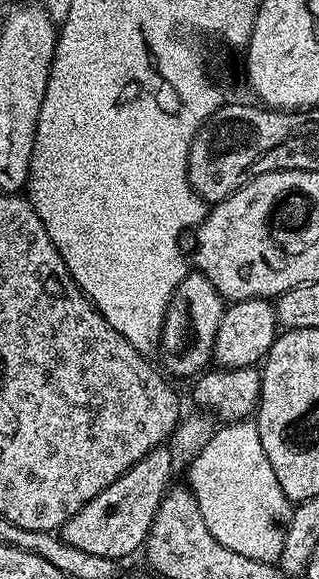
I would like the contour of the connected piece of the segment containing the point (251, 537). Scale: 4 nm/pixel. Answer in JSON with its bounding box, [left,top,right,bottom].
[187,431,293,563]

